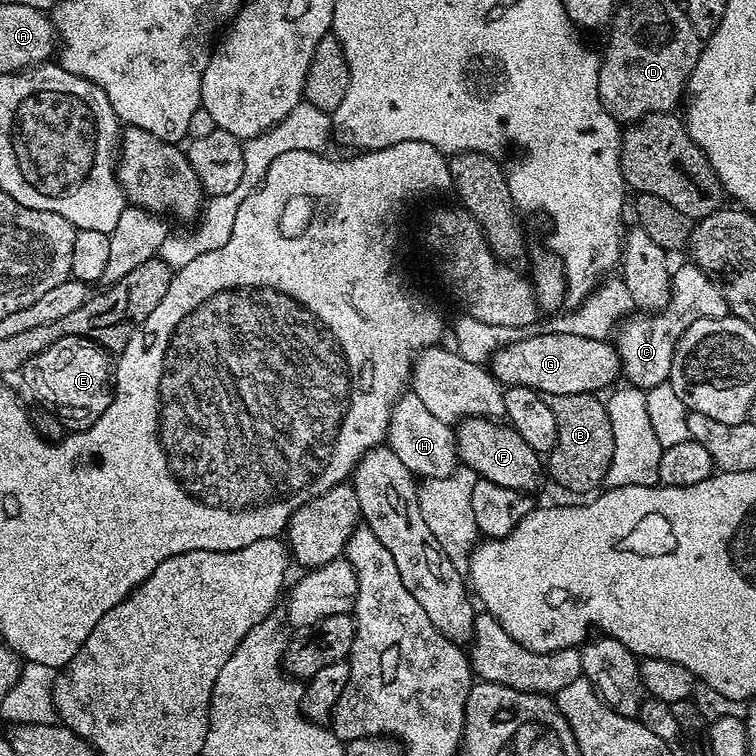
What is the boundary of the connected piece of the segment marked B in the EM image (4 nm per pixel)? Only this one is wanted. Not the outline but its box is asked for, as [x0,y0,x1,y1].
[545,392,613,494]

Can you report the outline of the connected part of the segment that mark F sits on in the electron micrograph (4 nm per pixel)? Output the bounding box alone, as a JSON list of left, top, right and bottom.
[454,416,542,494]

